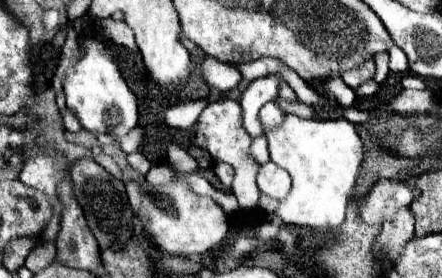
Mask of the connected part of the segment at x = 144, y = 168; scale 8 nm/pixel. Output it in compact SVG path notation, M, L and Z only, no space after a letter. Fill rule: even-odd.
M130 153L128 155L128 165L134 167L136 171L140 171L140 173L148 173L148 169L152 167L150 161L142 153Z

